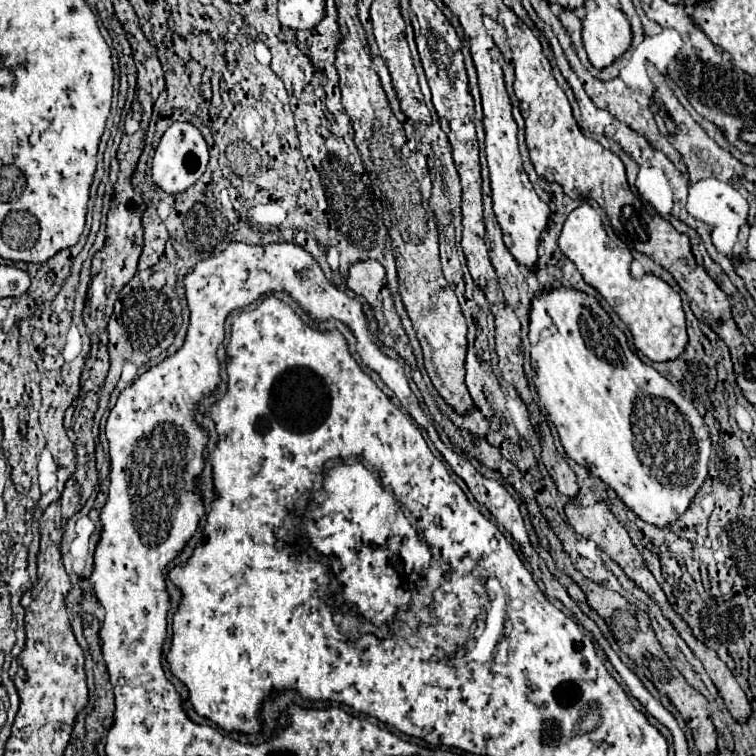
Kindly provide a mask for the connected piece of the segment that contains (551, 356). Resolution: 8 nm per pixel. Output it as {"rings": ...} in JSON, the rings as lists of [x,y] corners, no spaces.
{"rings":[[[565,287],[553,289],[553,291],[543,291],[537,299],[533,299],[531,303],[531,329],[529,329],[529,341],[531,341],[531,365],[535,371],[533,383],[537,387],[539,393],[539,401],[545,407],[545,411],[549,413],[549,419],[555,423],[561,445],[565,449],[565,453],[575,459],[581,467],[589,469],[591,475],[597,475],[601,481],[605,481],[617,495],[619,499],[645,523],[655,525],[655,527],[669,527],[673,521],[677,521],[689,507],[689,503],[693,501],[693,497],[697,495],[697,491],[701,489],[703,481],[707,479],[707,471],[709,471],[709,455],[711,455],[711,439],[709,439],[709,427],[705,425],[703,417],[697,413],[697,409],[677,391],[675,385],[671,385],[659,371],[655,371],[653,367],[645,365],[627,345],[627,337],[625,333],[613,325],[611,317],[605,313],[605,309],[599,305],[597,299],[593,299],[591,295],[581,295],[579,291],[569,291]]]}

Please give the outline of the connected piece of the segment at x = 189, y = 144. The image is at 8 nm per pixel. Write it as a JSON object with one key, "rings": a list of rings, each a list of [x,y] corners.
{"rings":[[[177,121],[163,133],[159,147],[155,149],[155,157],[151,163],[151,177],[159,189],[163,189],[169,195],[175,195],[191,187],[205,173],[207,161],[209,161],[209,149],[199,129],[191,123]]]}

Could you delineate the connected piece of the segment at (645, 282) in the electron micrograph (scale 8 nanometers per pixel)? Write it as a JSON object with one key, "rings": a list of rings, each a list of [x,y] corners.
{"rings":[[[581,205],[569,213],[563,231],[559,235],[561,251],[575,263],[583,279],[597,289],[619,319],[629,327],[635,347],[651,361],[677,359],[687,345],[685,313],[681,309],[681,297],[663,279],[647,273],[641,279],[631,277],[629,265],[633,261],[627,247],[617,247],[605,233],[599,213],[591,205]]]}

